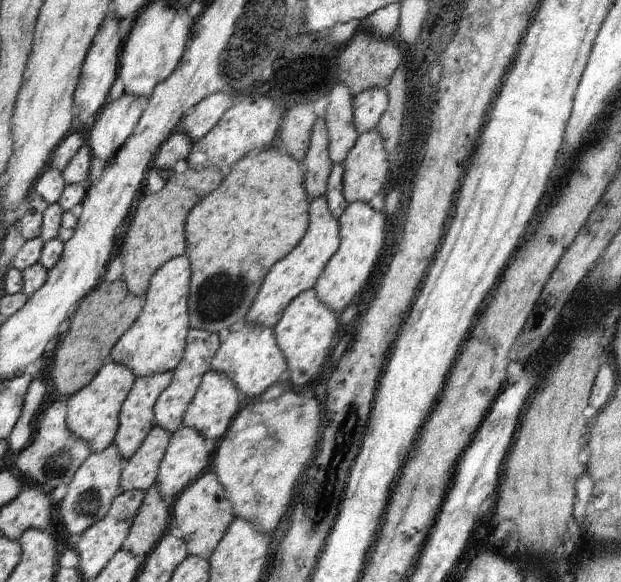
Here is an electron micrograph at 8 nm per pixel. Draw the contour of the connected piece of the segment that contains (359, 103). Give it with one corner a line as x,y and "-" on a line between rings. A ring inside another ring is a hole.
371,88
354,97
354,124
360,135
377,129
390,99
387,89

